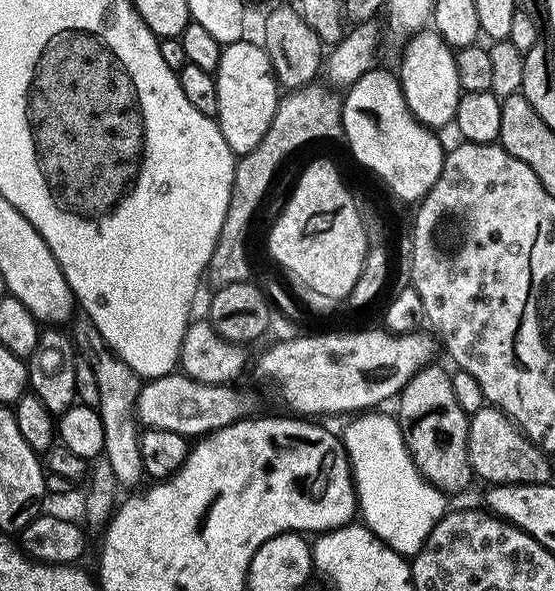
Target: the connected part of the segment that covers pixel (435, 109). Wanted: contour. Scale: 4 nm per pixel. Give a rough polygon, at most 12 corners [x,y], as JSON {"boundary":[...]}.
{"boundary":[[414,34],[399,81],[425,126],[449,126],[463,93],[454,47]]}

